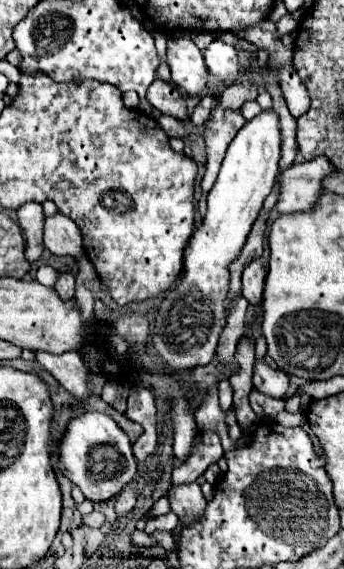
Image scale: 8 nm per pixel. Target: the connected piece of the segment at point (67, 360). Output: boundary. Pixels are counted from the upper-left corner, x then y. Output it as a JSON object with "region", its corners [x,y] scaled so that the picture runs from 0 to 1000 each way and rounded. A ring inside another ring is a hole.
{"region":[[[195,617],[177,624],[154,624],[154,620],[102,620],[108,634],[224,701],[253,701],[259,698],[259,677],[253,677],[253,663],[259,652],[235,631],[230,620],[218,617]]]}

